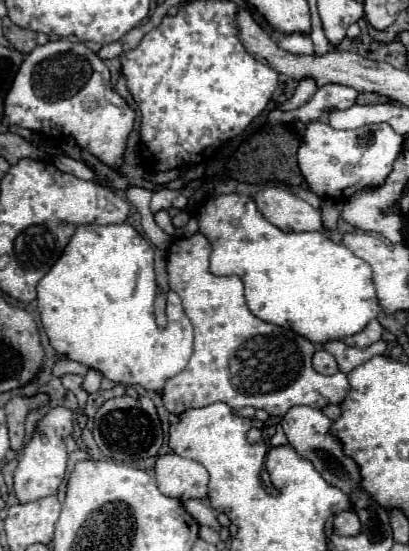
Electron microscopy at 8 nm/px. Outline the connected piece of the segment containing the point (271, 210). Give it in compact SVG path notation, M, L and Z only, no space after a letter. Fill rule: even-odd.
M269 187L255 195L259 211L287 233L303 233L303 231L321 231L321 213L313 209L309 203L299 199L293 193L283 191L281 187Z

